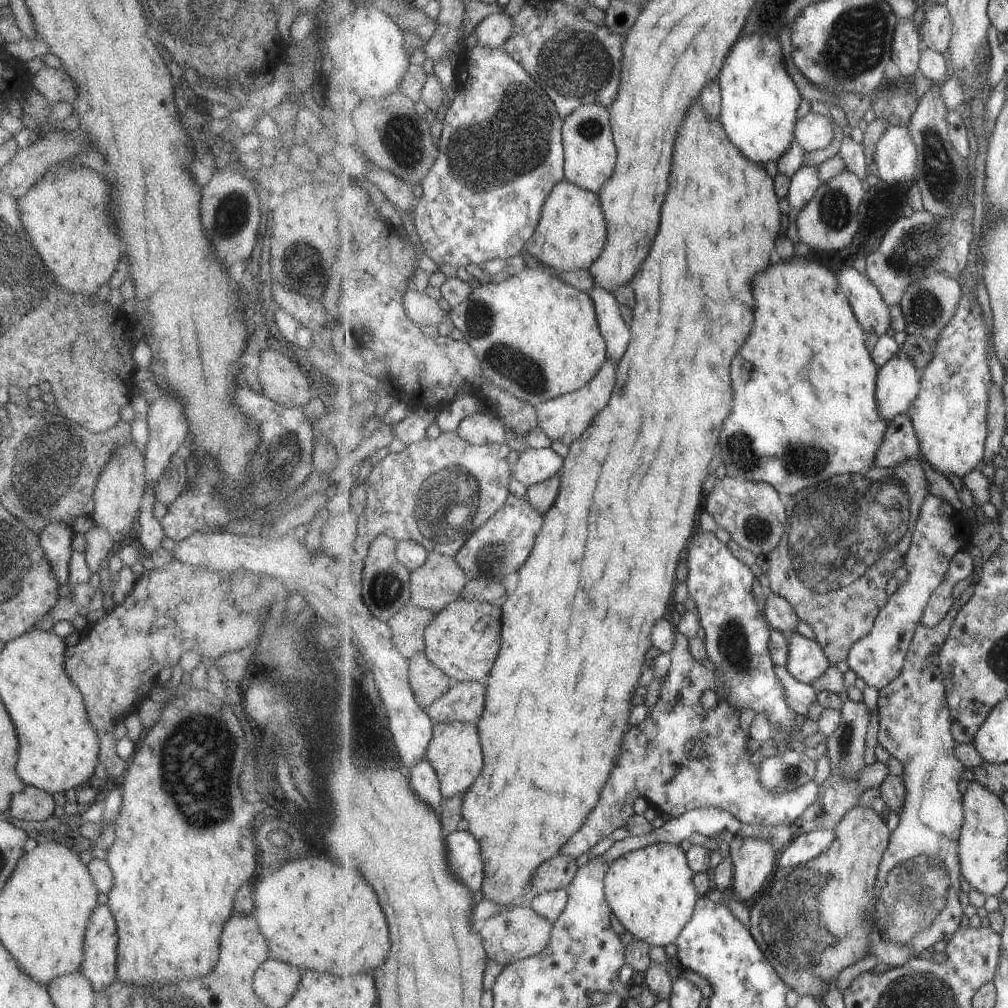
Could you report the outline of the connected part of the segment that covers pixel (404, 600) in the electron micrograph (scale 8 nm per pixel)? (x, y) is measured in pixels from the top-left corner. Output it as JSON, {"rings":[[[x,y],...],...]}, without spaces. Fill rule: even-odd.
{"rings":[[[381,534],[370,546],[365,563],[365,576],[363,576],[363,596],[365,604],[371,608],[371,612],[386,623],[391,620],[412,598],[412,571],[397,556],[399,541],[391,536]],[[381,552],[381,556],[373,562],[375,554]]]}

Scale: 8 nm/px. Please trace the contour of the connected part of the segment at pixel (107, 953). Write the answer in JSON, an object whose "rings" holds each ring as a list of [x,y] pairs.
{"rings":[[[95,905],[86,924],[82,942],[82,961],[78,970],[89,982],[94,992],[105,990],[116,980],[114,966],[116,961],[117,929],[109,907]]]}

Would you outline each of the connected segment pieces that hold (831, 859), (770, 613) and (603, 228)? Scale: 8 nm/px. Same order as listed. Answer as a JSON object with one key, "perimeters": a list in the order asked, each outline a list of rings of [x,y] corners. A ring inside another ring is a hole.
{"perimeters":[[[[861,806],[848,810],[834,831],[836,840],[819,858],[800,867],[777,866],[767,878],[763,890],[751,898],[749,905],[749,932],[773,968],[799,997],[809,995],[823,1005],[823,994],[828,985],[835,982],[839,988],[841,981],[837,978],[841,970],[870,954],[870,943],[877,926],[876,922],[863,921],[864,911],[875,909],[879,913],[880,898],[876,884],[892,833],[875,810]]],[[[768,593],[765,602],[766,618],[773,629],[780,630],[787,635],[793,634],[799,624],[799,615],[795,607],[788,600],[775,593]]],[[[558,182],[544,204],[533,238],[529,239],[525,255],[530,262],[554,268],[559,272],[590,269],[601,256],[608,237],[608,222],[600,195],[569,182]]]]}

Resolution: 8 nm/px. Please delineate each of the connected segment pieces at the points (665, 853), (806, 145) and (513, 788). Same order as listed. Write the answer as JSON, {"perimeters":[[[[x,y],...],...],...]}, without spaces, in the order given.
{"perimeters":[[[[653,843],[615,859],[607,871],[604,887],[613,913],[634,940],[664,947],[677,942],[696,912],[700,893],[695,878],[688,854],[679,845]]],[[[810,111],[798,120],[794,136],[807,152],[823,150],[835,140],[835,124],[829,117]]],[[[697,100],[691,106],[689,114],[685,116],[683,128],[679,130],[679,140],[673,158],[671,188],[663,206],[661,234],[657,234],[657,242],[653,244],[653,254],[649,254],[649,262],[645,262],[645,270],[641,270],[641,274],[637,274],[637,282],[633,282],[639,304],[635,308],[633,318],[633,342],[619,364],[617,390],[613,392],[609,406],[597,416],[597,422],[592,422],[592,425],[570,444],[569,454],[562,468],[564,475],[561,490],[555,504],[544,516],[545,530],[541,529],[541,538],[537,537],[537,550],[533,549],[531,556],[519,570],[514,593],[502,601],[505,626],[502,626],[501,658],[497,659],[497,666],[492,668],[489,688],[486,687],[487,706],[477,724],[480,741],[485,748],[485,770],[482,770],[479,778],[463,796],[462,810],[465,820],[469,820],[471,834],[475,834],[483,846],[485,878],[481,891],[485,892],[483,896],[498,905],[500,910],[515,906],[513,905],[515,900],[523,898],[527,892],[533,890],[534,875],[540,870],[540,866],[557,856],[568,844],[569,839],[581,830],[588,816],[596,809],[602,790],[608,784],[609,777],[620,760],[621,742],[624,742],[625,738],[623,732],[627,734],[627,730],[631,729],[630,717],[635,708],[633,696],[641,680],[643,666],[647,662],[645,654],[653,646],[651,630],[661,618],[668,617],[672,610],[673,590],[678,580],[677,568],[680,566],[683,552],[698,533],[698,516],[703,510],[705,500],[703,484],[709,476],[709,464],[715,456],[723,422],[731,414],[733,400],[731,360],[735,358],[737,350],[753,330],[755,298],[751,290],[751,280],[757,272],[767,270],[777,236],[781,233],[779,199],[774,177],[767,174],[765,165],[752,161],[735,148],[720,118],[707,120],[703,104],[701,100]]]]}

